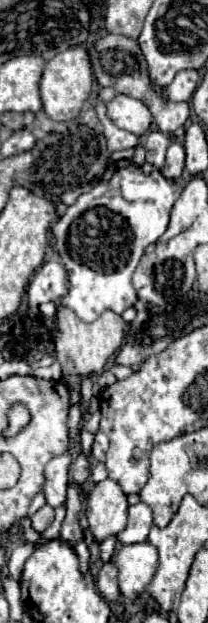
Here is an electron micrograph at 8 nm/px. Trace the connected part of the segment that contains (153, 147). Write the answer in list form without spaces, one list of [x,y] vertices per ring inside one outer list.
[[[151,130],[145,138],[143,138],[145,150],[147,150],[147,162],[151,162],[155,168],[161,168],[165,162],[165,150],[171,144],[171,140],[161,134],[159,130]]]

